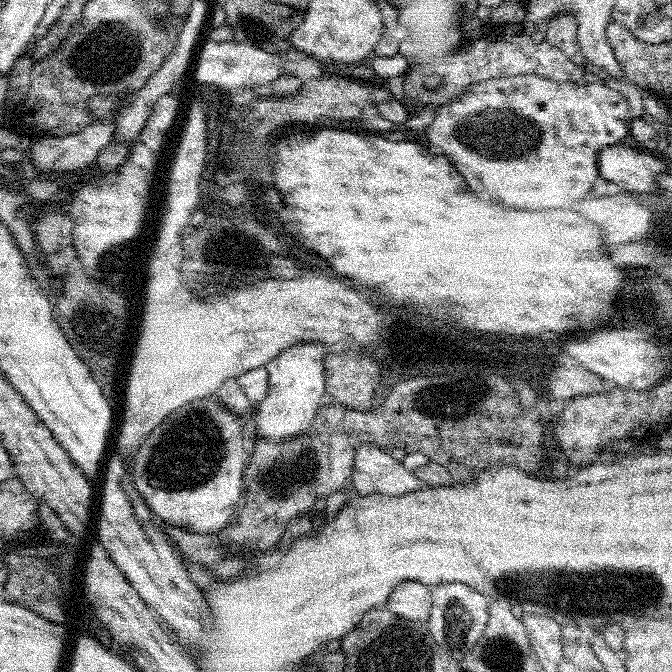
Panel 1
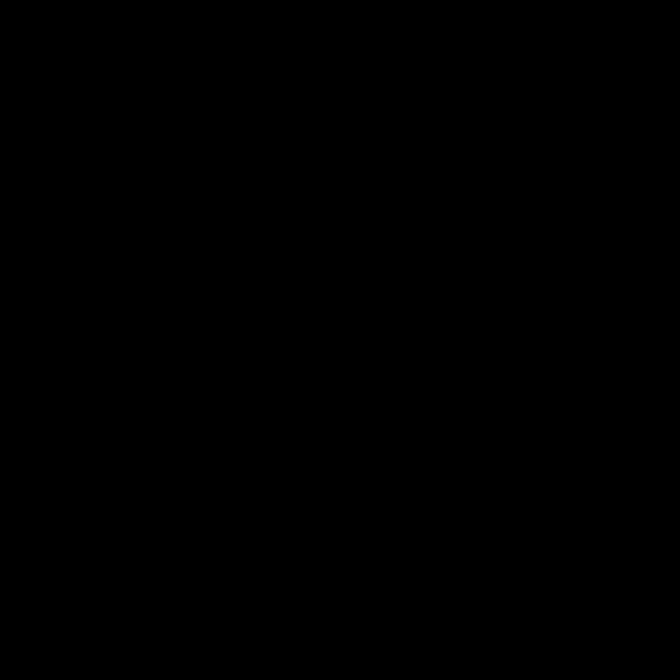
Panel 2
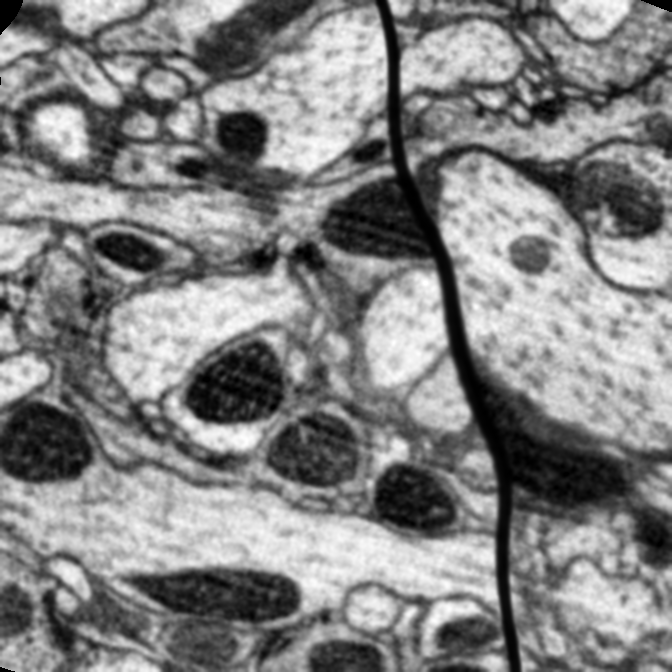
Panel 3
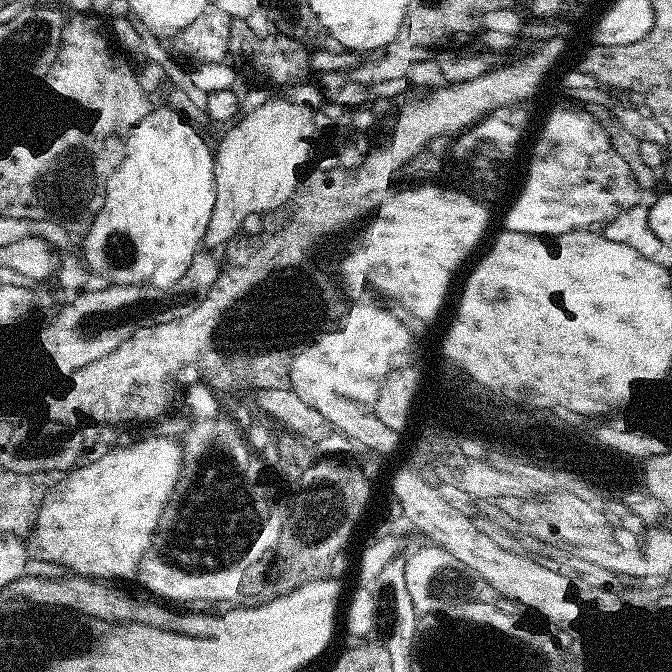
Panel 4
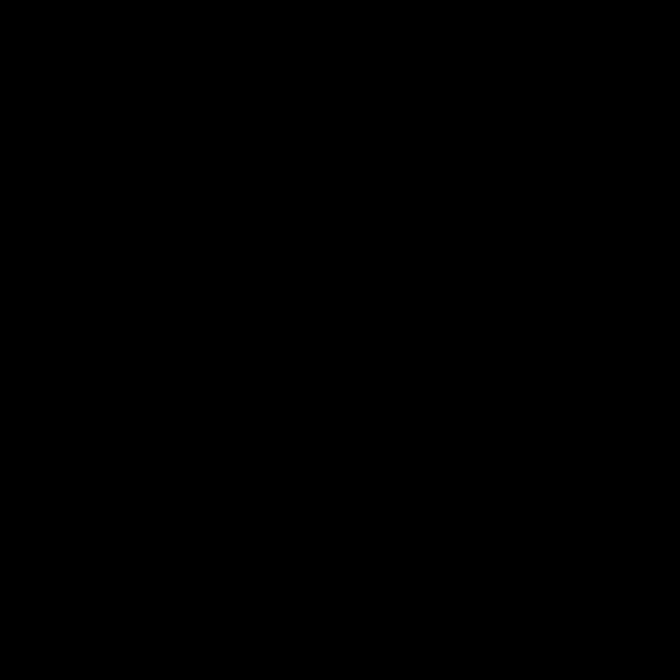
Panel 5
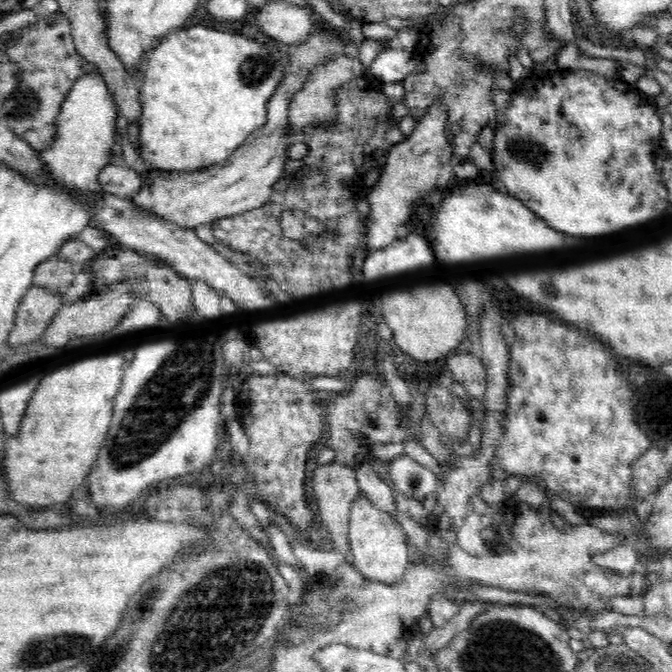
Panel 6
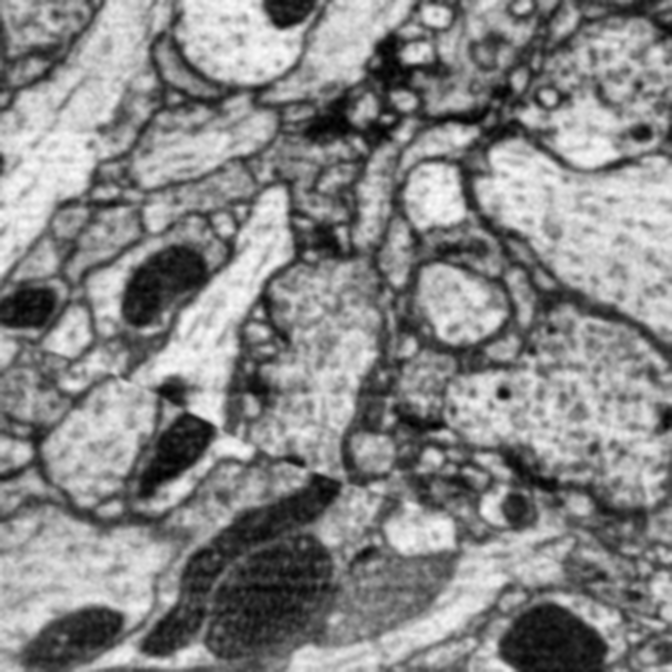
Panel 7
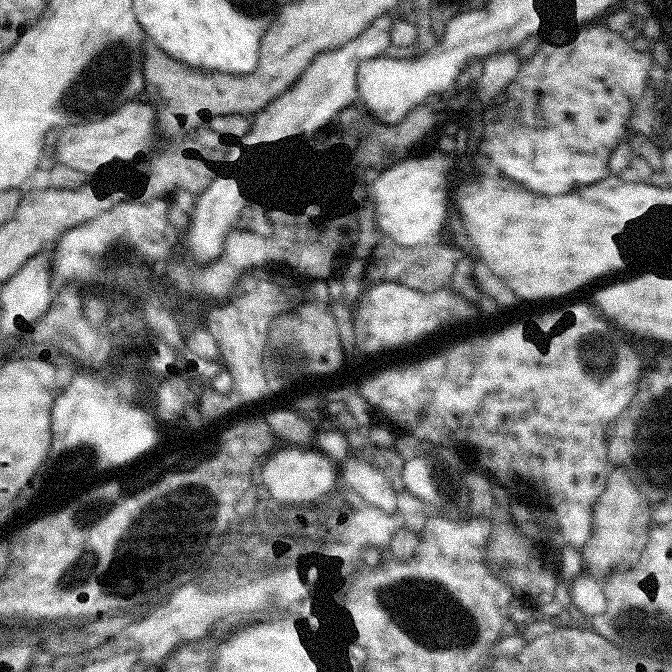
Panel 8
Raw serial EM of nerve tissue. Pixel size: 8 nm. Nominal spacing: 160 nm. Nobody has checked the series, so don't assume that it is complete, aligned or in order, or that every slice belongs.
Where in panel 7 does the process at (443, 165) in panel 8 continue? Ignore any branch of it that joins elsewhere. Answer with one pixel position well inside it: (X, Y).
(436, 195)

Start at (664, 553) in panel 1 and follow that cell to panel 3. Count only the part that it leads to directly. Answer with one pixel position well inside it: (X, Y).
(241, 555)

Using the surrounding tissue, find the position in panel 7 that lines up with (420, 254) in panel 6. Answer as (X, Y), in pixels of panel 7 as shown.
(434, 188)

